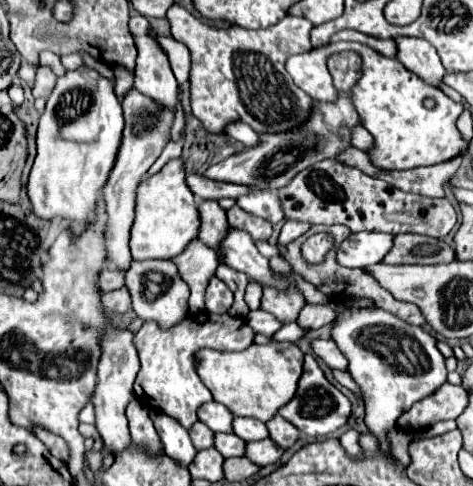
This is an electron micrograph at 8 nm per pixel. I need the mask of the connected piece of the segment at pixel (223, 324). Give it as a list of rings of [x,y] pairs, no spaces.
[[[209,313],[207,315],[207,321],[203,323],[203,319],[185,319],[181,321],[181,325],[173,325],[173,329],[161,329],[157,323],[145,323],[137,337],[135,337],[135,343],[137,343],[137,351],[139,351],[139,359],[141,359],[141,371],[135,379],[135,397],[145,403],[147,407],[157,407],[161,411],[165,411],[167,415],[175,417],[185,429],[189,429],[195,421],[197,421],[197,409],[211,401],[211,393],[209,389],[201,383],[199,375],[195,373],[195,367],[193,367],[193,353],[201,347],[209,347],[209,349],[219,349],[219,351],[239,351],[239,349],[245,349],[253,343],[253,329],[249,329],[247,321],[245,319],[239,319],[239,317],[231,317],[231,315],[213,315]]]

